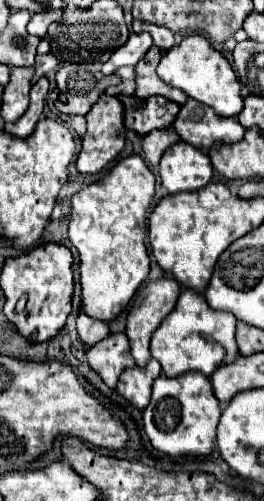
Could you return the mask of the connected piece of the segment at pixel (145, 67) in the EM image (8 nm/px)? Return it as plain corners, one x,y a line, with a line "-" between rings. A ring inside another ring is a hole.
153,46
153,48
145,54
145,58
137,64
137,68
135,68
135,70
137,70
137,92
135,92
135,96
137,96
137,98
165,96
165,98
173,100
175,104
183,106
183,104
187,102
187,94
185,94
183,90
179,90
179,88
173,88
173,86
165,84
165,82
157,76
155,68
157,68
159,60
161,60
161,50
159,50
157,46

